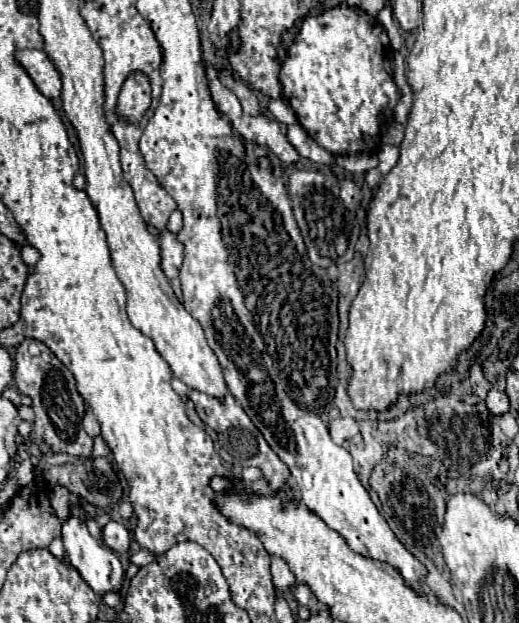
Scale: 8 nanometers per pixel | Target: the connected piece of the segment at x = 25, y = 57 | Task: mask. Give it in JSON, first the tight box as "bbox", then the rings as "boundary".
{"bbox":[17,50,61,98],"boundary":[[[21,50],[17,52],[17,60],[47,98],[61,96],[61,74],[43,50]]]}

